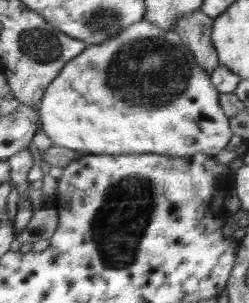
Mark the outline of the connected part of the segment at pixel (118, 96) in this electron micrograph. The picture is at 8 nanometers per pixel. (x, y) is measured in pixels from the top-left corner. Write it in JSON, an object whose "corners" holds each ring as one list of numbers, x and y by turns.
{"corners":[[143,18,105,43,87,46,76,59,66,63,41,99,39,131,50,138,53,146,100,155,216,155,232,138,230,122,221,108,220,98,212,77,197,64,197,57,181,36]]}

